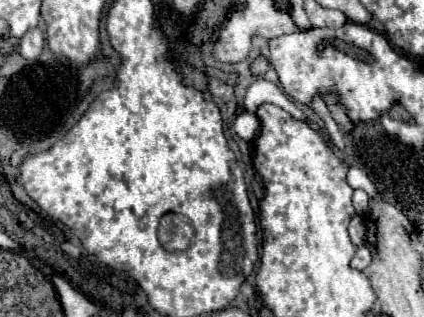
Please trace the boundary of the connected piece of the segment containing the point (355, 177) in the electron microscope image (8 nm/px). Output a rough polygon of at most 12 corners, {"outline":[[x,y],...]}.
{"outline":[[348,171],[352,189],[364,189],[368,195],[380,197],[374,183],[364,171]]}

